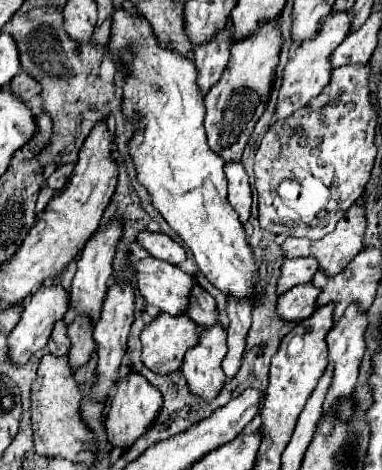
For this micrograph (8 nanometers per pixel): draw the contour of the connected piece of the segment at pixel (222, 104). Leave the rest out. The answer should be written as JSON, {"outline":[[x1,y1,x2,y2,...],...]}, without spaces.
{"outline":[[266,23,252,37,234,43,230,49,230,61,224,69,224,75,220,77,216,87,212,87,212,91,204,97,204,105,206,105,204,127,208,135,208,145,216,155,224,159,224,163,228,163,224,167,228,177,228,201,232,209,238,213,242,225,246,225,250,219,252,191,248,185,248,175,238,161,244,153,244,147,250,141,256,121,266,109,266,101,274,81,274,71,278,65,280,43,282,43,282,37,276,23]]}

